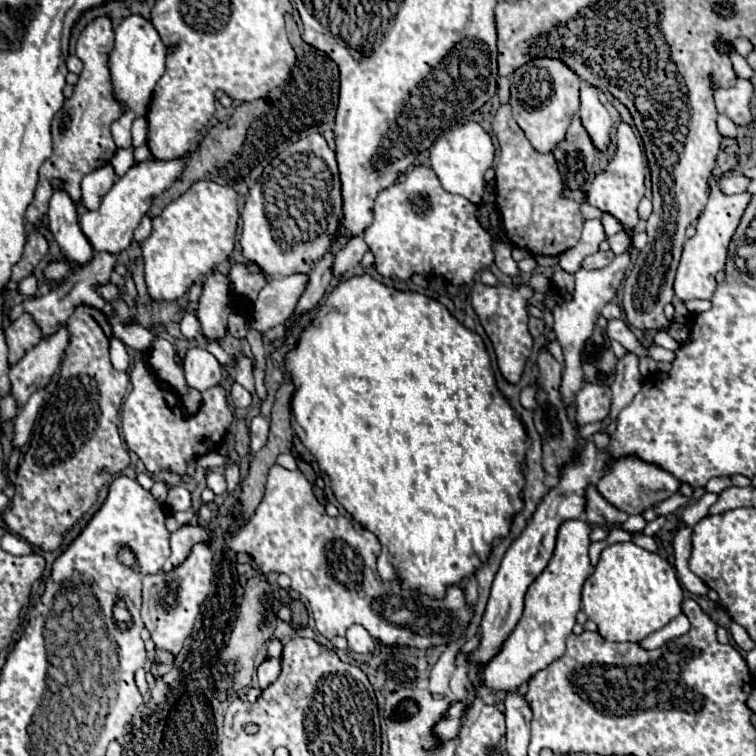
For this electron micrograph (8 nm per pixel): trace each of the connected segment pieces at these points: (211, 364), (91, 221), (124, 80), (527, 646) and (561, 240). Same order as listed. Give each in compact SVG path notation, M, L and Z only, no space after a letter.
M190 348L184 356L184 374L188 386L204 392L222 380L220 362L204 348Z
M188 158L170 160L170 162L148 160L142 164L134 164L122 178L118 178L112 190L104 196L100 208L96 212L84 212L80 220L80 228L84 236L90 240L94 252L120 254L122 250L126 250L134 238L134 228L138 228L140 218L152 206L152 198L158 196L162 190L166 190L180 176L186 160Z
M128 16L126 20L122 20L122 24L116 28L114 50L110 52L110 60L108 60L108 68L112 74L112 86L114 86L114 98L124 108L122 116L114 120L114 124L110 126L114 144L118 148L132 146L130 126L136 118L142 118L146 114L152 90L164 74L164 58L166 58L164 44L148 20L144 20L142 16Z
M566 520L558 530L556 550L544 568L544 572L530 584L524 600L524 612L516 628L504 640L502 648L480 668L480 680L494 694L506 694L518 690L536 672L548 668L566 652L566 638L576 624L576 612L580 610L580 592L584 580L594 572L588 558L590 526L584 520Z
M510 102L502 104L492 120L492 130L498 138L500 144L500 160L494 168L496 172L496 206L502 218L504 232L512 246L520 250L528 250L532 256L560 256L566 250L574 248L580 242L582 236L582 226L584 226L584 216L580 212L578 202L572 198L564 196L564 180L562 174L558 172L558 164L554 160L552 152L534 152L532 144L526 140L526 134L522 128L518 128L514 114L510 112Z

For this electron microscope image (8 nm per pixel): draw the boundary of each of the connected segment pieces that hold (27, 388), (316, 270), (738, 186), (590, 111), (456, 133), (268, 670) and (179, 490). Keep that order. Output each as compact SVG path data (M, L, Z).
M62 324L54 336L42 338L40 344L36 344L22 356L22 360L18 360L18 364L10 368L12 394L20 406L24 406L38 388L50 384L52 374L58 370L66 352L66 344L70 344L70 332L66 324Z
M328 252L324 258L320 258L314 264L312 272L308 274L306 290L302 292L302 296L298 300L298 306L296 306L296 310L294 310L290 320L294 320L300 312L314 308L320 302L320 298L324 296L324 292L326 292L326 288L330 286L330 280L332 280L332 262L334 262L334 254Z
M742 174L716 178L716 182L718 182L718 188L722 188L722 192L726 192L726 194L730 194L730 196L732 196L732 194L738 194L738 192L744 192L746 186L750 184L750 180L748 180L746 176L742 176Z
M580 84L580 112L578 112L584 128L588 130L594 146L598 150L606 150L610 142L610 114L606 112L604 104L598 98L598 88L592 84Z
M466 122L456 130L442 134L430 148L430 166L436 172L442 188L450 194L466 196L472 204L480 204L484 196L484 172L494 162L494 146L490 136L476 122Z
M266 658L260 666L258 666L258 684L260 688L268 688L280 674L280 660L276 658Z
M174 486L168 490L166 506L170 510L188 510L190 508L190 492L184 486Z

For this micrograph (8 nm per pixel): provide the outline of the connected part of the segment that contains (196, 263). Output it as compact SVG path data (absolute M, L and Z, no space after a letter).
M198 180L182 196L172 200L156 218L152 218L152 234L142 242L150 298L154 302L174 302L188 292L192 282L224 262L234 248L236 222L238 206L236 190L232 186Z

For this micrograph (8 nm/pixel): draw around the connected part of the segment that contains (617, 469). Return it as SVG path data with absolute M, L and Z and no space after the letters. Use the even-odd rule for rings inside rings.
M608 454L604 466L606 466L604 476L598 480L596 488L612 506L616 506L618 510L626 514L644 514L644 510L654 508L660 502L668 500L680 488L680 482L674 480L670 472L658 468L656 464L646 464L638 456L618 456L616 458L614 454Z

